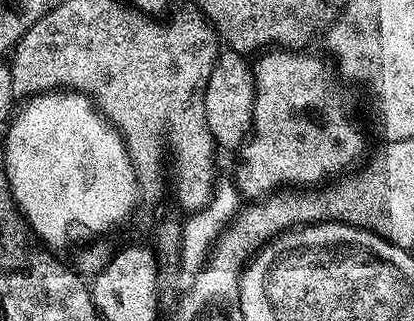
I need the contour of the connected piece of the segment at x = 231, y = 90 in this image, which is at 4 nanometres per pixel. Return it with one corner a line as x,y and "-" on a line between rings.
228,50
218,51
217,61
211,70
211,78
207,78
207,94
205,109
207,110
207,126
213,135
213,143
218,149
240,149
249,139
253,131
253,111
255,110
255,82
253,81
253,64
242,53

